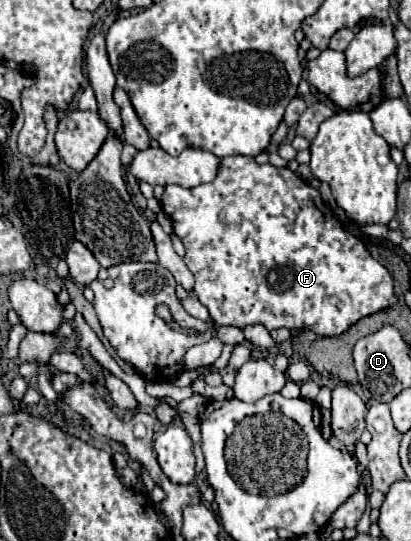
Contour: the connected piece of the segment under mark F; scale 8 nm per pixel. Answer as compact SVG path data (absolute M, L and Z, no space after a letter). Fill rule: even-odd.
M227 156L227 158L221 160L219 176L209 184L201 184L201 186L195 186L195 188L183 188L183 186L177 186L177 184L165 186L165 194L161 198L161 208L165 210L165 214L169 218L173 218L175 234L181 238L181 242L183 242L183 246L187 250L185 252L185 264L189 266L189 270L195 276L195 288L193 290L195 290L199 302L209 310L209 314L211 314L211 318L215 320L217 326L245 328L245 326L253 326L253 324L263 324L267 330L275 330L275 328L289 328L289 330L309 328L309 330L313 330L315 334L321 334L321 336L339 336L349 326L353 326L357 320L361 320L363 316L369 316L373 312L379 312L379 310L389 308L391 304L395 304L393 280L391 280L387 268L381 266L367 252L367 248L363 246L363 242L359 238L355 238L343 227L333 212L324 204L319 190L309 186L307 182L303 182L289 168L275 168L271 164L257 164L255 158L251 158L251 156ZM317 298L327 298L327 302L317 304L313 308L313 302Z

